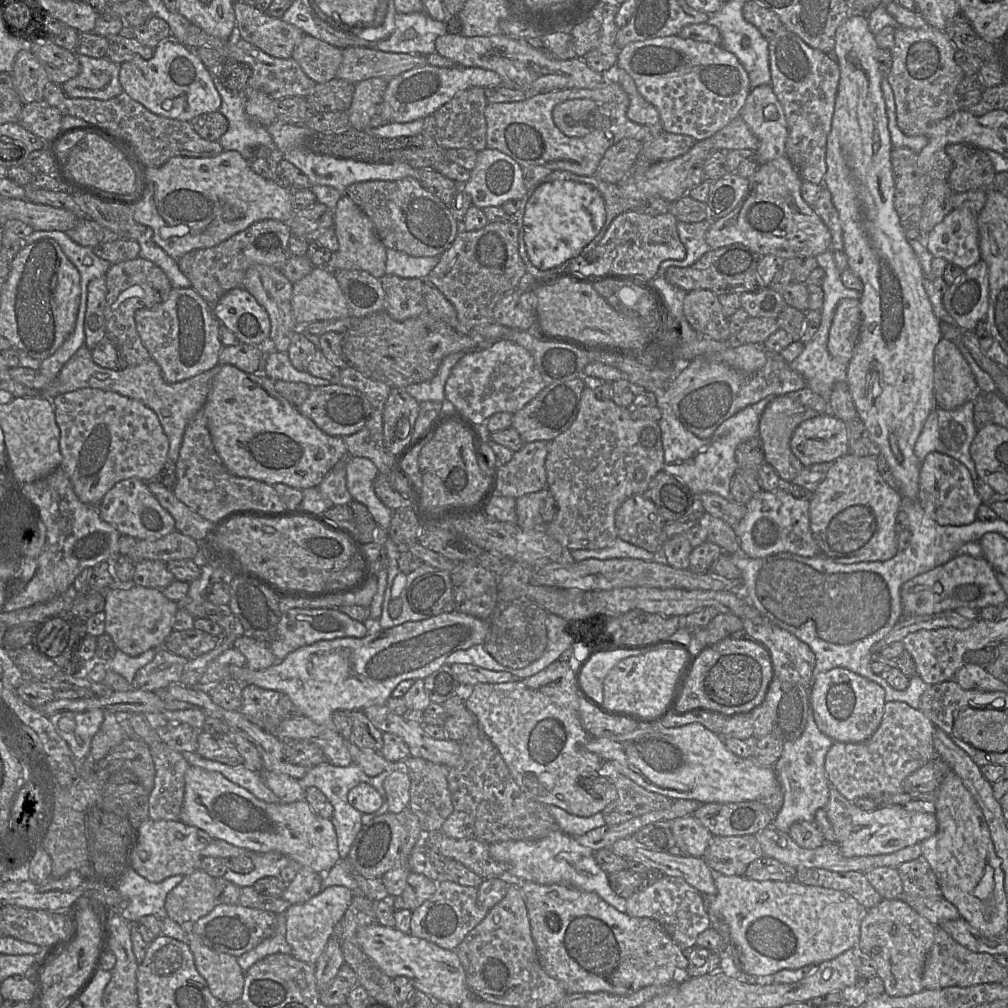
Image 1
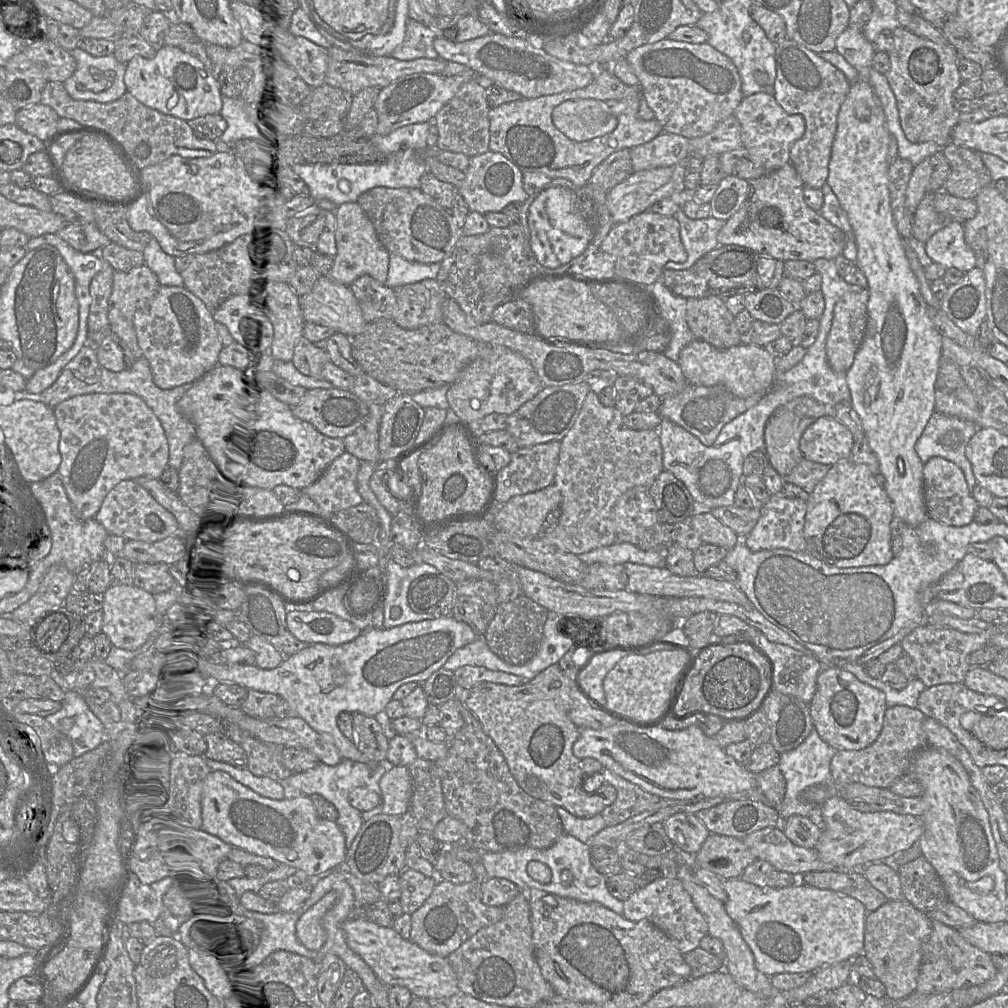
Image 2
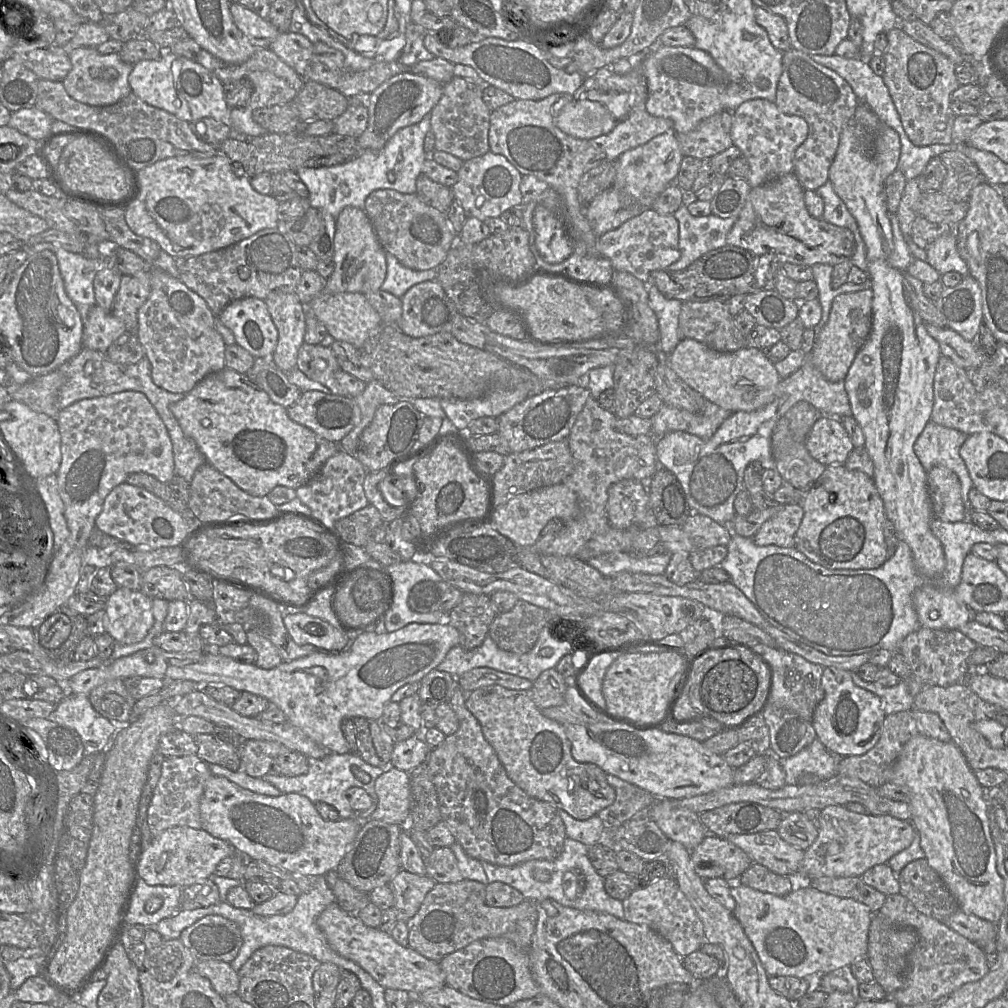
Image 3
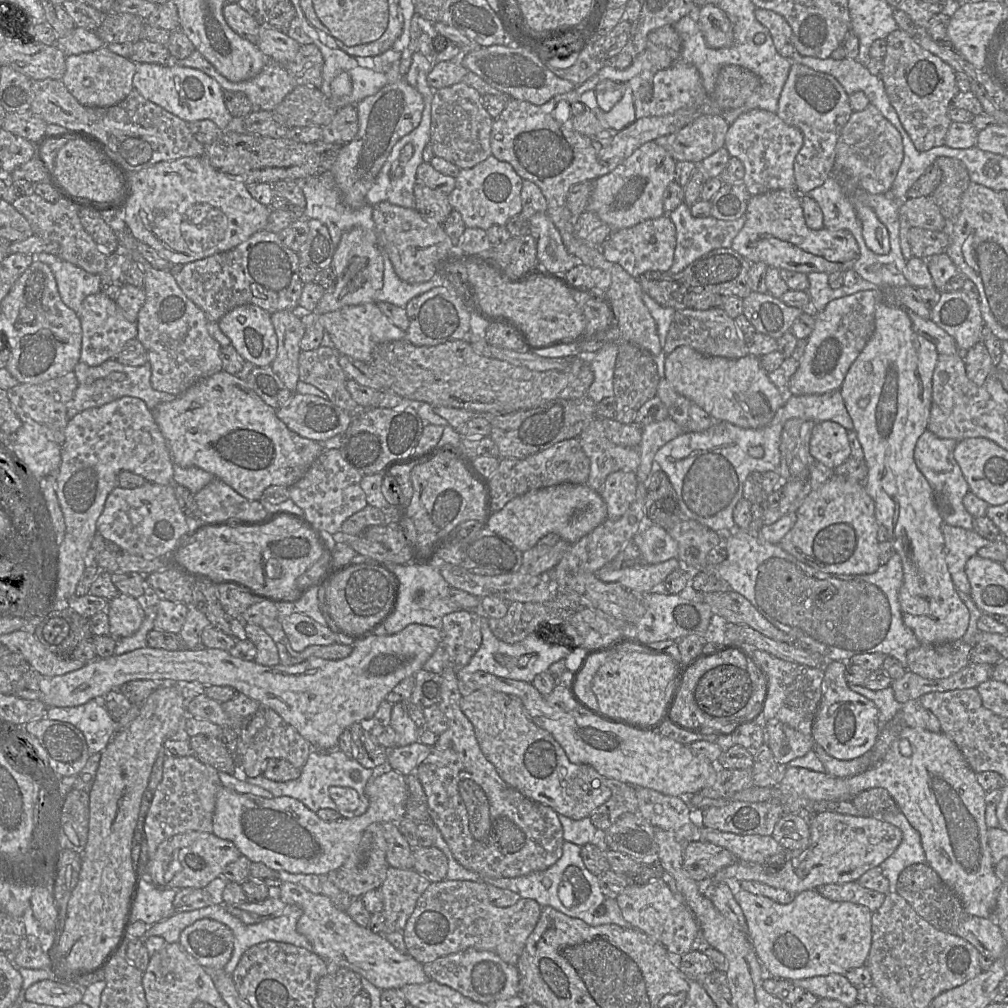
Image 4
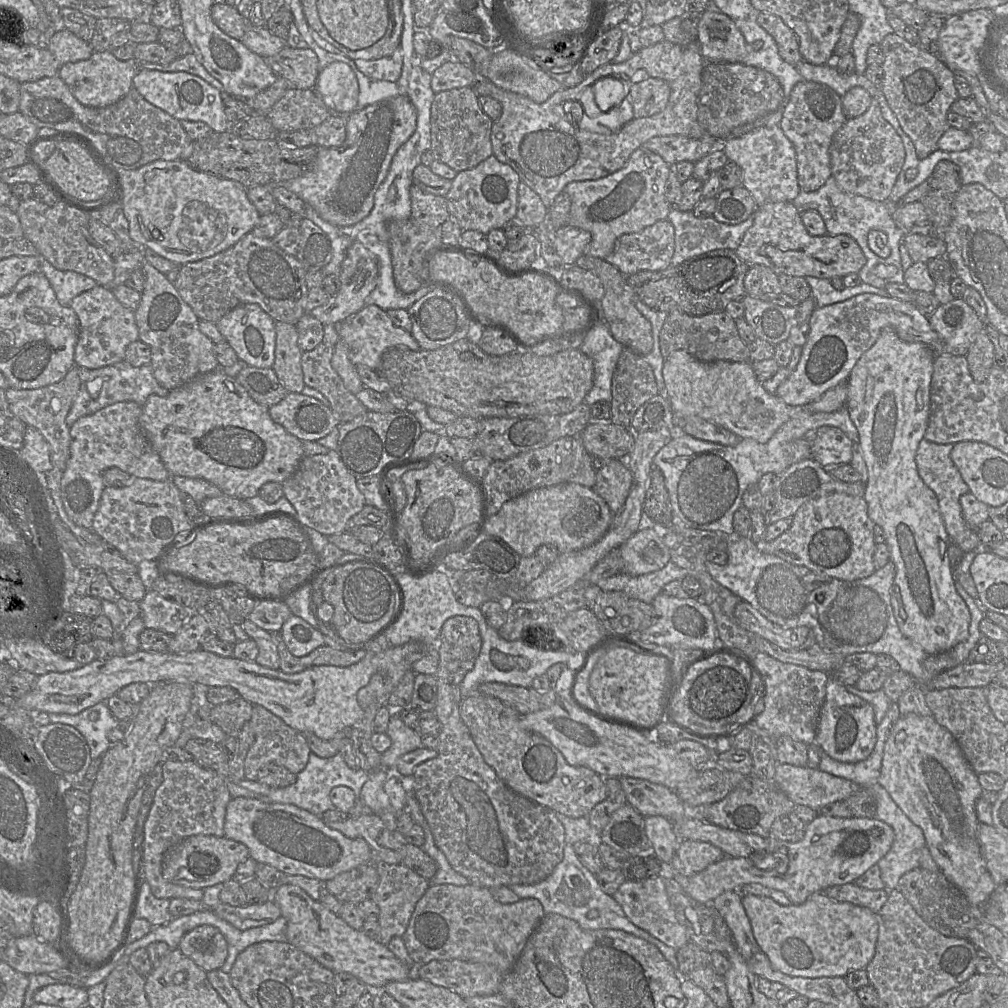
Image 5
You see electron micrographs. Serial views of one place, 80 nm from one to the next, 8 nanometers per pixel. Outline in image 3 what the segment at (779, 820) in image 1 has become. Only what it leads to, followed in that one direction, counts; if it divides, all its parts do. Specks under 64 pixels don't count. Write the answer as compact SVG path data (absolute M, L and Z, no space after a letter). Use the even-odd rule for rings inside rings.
M816 737L797 754L779 760L785 771L786 785L798 785L803 775L812 775L819 781L834 777L841 758L843 757L828 750Z

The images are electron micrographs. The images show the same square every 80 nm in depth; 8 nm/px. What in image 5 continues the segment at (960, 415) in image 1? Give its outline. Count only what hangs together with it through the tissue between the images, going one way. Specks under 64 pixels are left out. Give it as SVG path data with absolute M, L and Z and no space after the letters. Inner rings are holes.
M923 438L916 451L917 470L923 482L935 493L938 499L939 509L951 542L960 547L964 553L974 550L977 555L990 550L982 548L983 545L978 533L968 526L963 517L960 497L969 492L969 487L950 457L953 446L954 444L937 444Z

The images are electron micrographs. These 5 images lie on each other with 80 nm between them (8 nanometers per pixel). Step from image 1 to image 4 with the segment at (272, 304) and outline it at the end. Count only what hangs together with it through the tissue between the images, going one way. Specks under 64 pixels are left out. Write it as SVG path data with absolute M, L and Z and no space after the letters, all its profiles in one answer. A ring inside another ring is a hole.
M278 311L271 314L271 322L277 336L277 352L271 368L291 392L297 393L300 341L305 333L300 313Z

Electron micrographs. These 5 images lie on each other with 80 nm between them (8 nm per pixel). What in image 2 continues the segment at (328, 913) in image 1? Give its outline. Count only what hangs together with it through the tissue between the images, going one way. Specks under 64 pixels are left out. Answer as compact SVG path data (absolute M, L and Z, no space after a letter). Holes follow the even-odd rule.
M329 891L317 903L301 915L295 931L299 942L308 950L317 951L326 942L323 917L338 900L338 892Z

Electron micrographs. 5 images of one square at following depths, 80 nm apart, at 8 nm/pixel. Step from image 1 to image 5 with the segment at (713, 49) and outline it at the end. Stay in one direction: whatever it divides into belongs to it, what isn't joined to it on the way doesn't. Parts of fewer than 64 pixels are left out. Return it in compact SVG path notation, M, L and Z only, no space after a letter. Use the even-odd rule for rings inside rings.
M649 78L638 84L631 84L629 101L633 106L634 118L653 116L663 111L670 97L670 87L660 78Z

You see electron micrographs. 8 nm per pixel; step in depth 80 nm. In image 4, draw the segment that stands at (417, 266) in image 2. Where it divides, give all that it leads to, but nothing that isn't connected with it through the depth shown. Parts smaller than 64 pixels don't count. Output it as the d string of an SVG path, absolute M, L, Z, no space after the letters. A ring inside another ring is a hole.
M384 249L380 250L384 262L383 286L376 292L375 303L389 302L405 309L411 299L429 291L433 287L445 284L445 280L438 280L436 277L419 284L402 281L395 273L386 251Z

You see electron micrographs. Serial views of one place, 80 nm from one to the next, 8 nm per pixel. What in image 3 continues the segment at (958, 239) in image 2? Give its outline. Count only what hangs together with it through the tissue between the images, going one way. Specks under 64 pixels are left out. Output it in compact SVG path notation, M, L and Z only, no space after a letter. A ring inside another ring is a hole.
M954 228L952 232L937 238L925 250L927 254L927 263L941 276L951 271L958 272L962 276L969 274L968 265L961 258L957 250Z

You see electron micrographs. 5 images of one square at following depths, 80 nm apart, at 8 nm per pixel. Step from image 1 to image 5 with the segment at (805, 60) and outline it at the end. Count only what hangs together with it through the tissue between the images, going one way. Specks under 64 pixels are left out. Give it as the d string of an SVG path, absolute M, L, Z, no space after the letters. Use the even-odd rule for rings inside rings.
M802 80L794 86L784 107L780 127L796 152L800 191L816 191L832 175L830 145L834 134L847 119L843 112L842 97L832 88L806 80Z

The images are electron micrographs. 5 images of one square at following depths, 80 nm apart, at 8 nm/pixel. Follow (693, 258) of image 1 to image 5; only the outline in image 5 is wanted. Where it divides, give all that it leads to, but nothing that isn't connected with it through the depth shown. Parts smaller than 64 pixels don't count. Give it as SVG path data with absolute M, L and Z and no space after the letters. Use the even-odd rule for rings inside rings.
M672 207L668 220L672 223L675 230L675 251L672 256L671 266L676 266L692 257L718 250L730 249L735 251L740 245L746 231L752 226L754 217L750 216L747 220L737 225L729 225L717 221L713 216L708 218L698 218L692 211L680 211Z

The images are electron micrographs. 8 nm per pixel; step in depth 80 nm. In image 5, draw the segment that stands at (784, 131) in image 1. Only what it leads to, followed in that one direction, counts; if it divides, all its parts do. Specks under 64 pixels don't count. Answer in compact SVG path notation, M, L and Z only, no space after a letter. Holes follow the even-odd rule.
M780 124L757 127L737 137L730 136L722 142L722 147L728 160L741 167L742 185L751 193L757 206L766 203L792 202L799 195L796 152Z

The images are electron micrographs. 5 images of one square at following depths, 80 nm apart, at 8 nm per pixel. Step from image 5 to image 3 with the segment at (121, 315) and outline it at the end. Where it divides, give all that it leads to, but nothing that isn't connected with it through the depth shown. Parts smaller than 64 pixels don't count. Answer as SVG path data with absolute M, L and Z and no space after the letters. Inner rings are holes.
M95 304L83 324L83 347L105 353L115 340L126 333L121 320Z

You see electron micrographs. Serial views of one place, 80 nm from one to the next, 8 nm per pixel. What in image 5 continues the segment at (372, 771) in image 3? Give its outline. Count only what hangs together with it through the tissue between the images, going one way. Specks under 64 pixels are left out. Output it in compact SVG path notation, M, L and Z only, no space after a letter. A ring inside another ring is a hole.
M310 752L305 768L296 775L296 781L292 785L284 788L272 788L258 781L244 779L239 783L227 780L227 787L232 796L258 799L265 803L292 804L304 809L318 817L327 810L335 809L329 798L330 791L337 786L349 787L355 794L354 814L363 813L359 811L360 793L364 783L372 771L365 771L361 768L352 769L344 761L341 752L329 758L321 758L314 752Z

